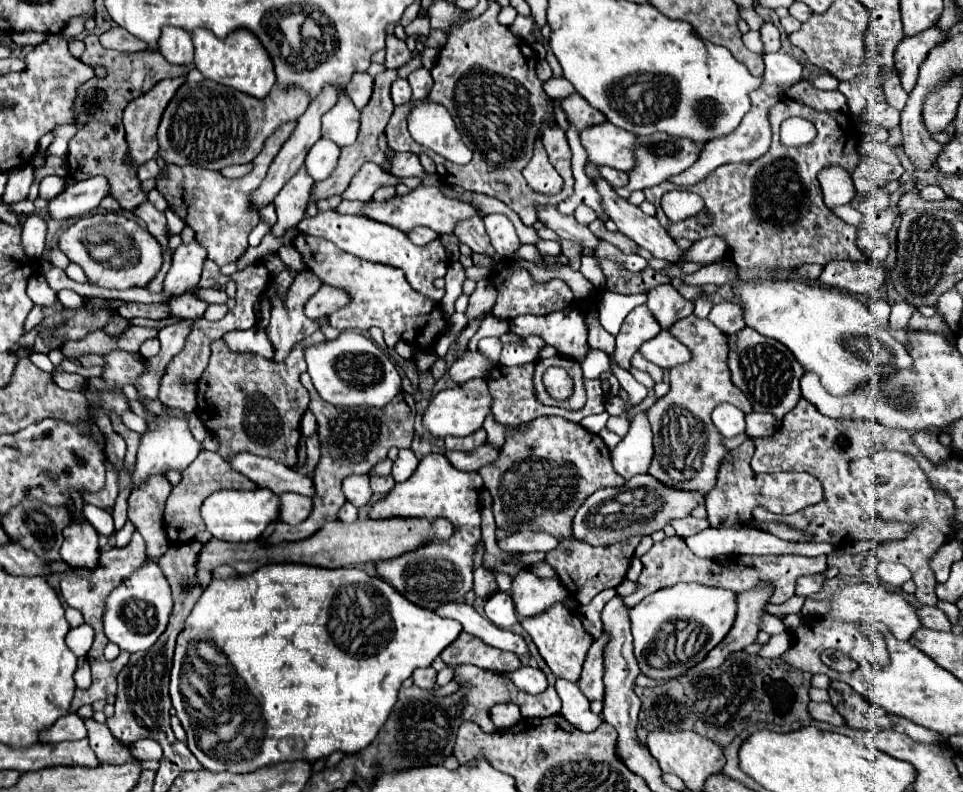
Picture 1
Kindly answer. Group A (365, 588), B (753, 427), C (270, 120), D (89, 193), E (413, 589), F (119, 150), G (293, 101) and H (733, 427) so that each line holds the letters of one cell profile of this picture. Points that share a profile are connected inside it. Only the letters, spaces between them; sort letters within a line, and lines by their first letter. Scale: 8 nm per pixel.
A
B
C G
D
E
F
H

